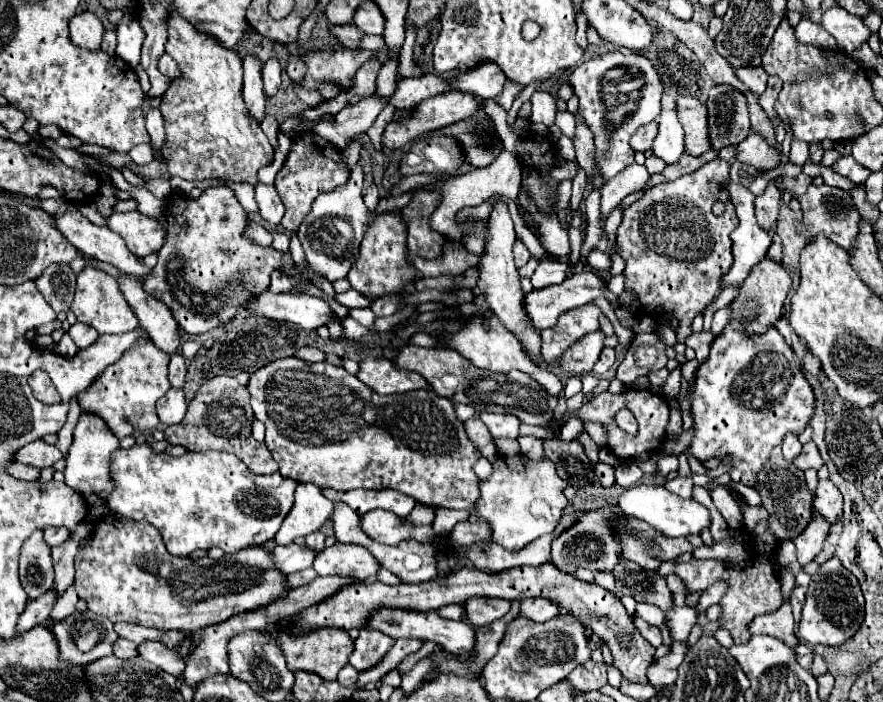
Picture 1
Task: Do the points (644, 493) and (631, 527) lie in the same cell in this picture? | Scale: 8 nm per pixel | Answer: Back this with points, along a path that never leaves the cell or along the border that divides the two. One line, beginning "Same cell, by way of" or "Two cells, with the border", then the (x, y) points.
Two cells, with the border (626, 515), (648, 522), (657, 531)

